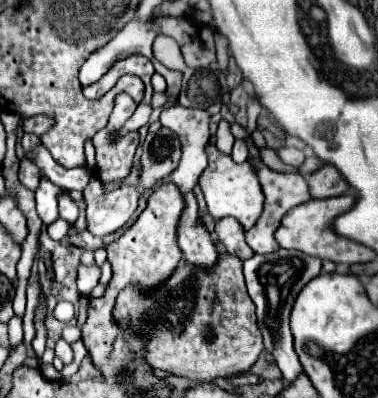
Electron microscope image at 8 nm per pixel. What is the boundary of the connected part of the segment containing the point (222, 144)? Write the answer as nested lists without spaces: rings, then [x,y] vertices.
[[[222,119],[222,121],[218,123],[216,139],[218,139],[218,141],[216,141],[216,147],[218,147],[220,151],[226,151],[226,154],[231,155],[235,137],[232,135],[230,131],[230,123],[228,123],[226,119]]]

